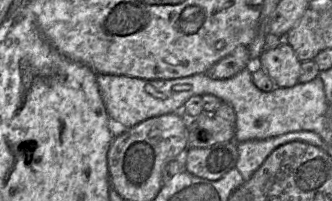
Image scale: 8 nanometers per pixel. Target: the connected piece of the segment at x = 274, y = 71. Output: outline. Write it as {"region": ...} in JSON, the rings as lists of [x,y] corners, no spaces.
{"region":[[[286,42],[263,51],[257,60],[258,66],[281,88],[293,87],[299,82],[301,63],[293,48]]]}

